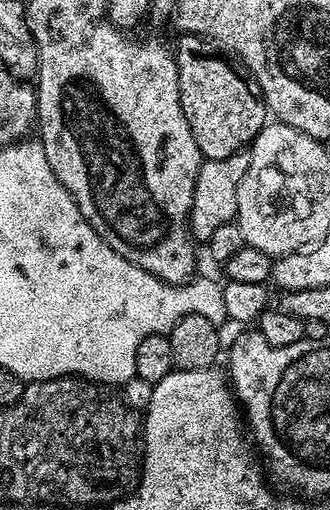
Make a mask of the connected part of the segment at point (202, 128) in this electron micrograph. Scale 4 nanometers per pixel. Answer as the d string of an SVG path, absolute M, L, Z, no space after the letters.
M184 34L179 38L176 48L174 44L174 55L180 105L201 157L217 160L245 151L266 123L266 105L256 93L256 79L251 70L233 52L227 52L205 36Z

